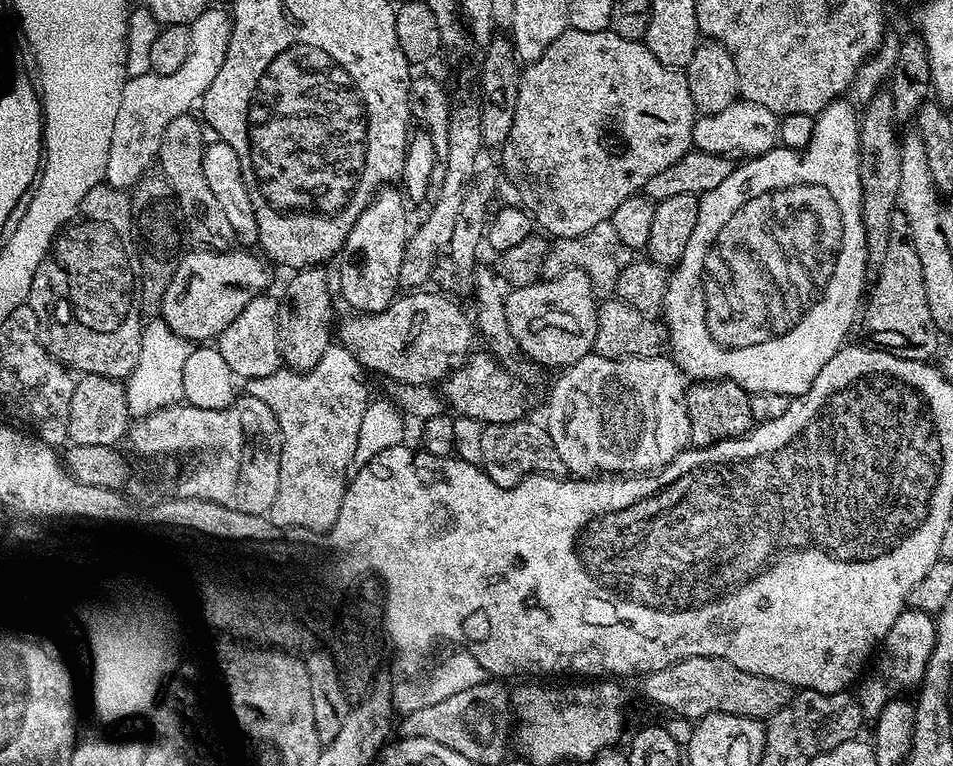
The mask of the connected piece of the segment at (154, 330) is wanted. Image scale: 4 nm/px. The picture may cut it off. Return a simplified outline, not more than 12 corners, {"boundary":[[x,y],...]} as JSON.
{"boundary":[[162,318],[140,333],[128,410],[179,401],[189,341]]}

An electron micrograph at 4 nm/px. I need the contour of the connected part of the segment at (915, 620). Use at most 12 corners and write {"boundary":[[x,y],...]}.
{"boundary":[[905,610],[865,675],[858,699],[876,717],[919,689],[934,650],[936,622]]}

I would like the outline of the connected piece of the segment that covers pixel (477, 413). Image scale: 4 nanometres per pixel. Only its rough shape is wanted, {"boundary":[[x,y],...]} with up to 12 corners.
{"boundary":[[473,351],[443,381],[453,413],[485,424],[525,419],[528,388]]}

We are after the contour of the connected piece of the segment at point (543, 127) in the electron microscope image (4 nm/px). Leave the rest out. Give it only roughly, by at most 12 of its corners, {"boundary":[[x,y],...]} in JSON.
{"boundary":[[569,27],[504,172],[556,240],[693,151],[687,75]]}

